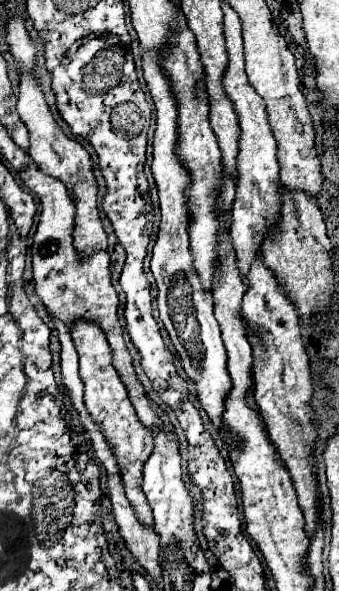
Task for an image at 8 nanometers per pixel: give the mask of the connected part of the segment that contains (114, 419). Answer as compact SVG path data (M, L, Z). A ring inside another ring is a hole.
M75 321L75 325L71 327L71 335L73 335L73 343L75 349L79 353L79 363L81 363L81 379L85 383L85 407L91 413L93 421L97 421L97 425L103 429L107 441L111 443L111 447L117 453L117 463L121 467L123 473L123 483L125 483L125 493L127 499L131 501L135 515L145 523L145 525L153 525L153 515L151 515L151 507L147 503L145 493L141 491L141 481L143 481L143 467L149 459L149 455L153 453L153 433L139 421L129 397L127 397L127 389L121 383L119 375L115 373L115 367L111 363L113 353L111 347L107 345L107 337L103 333L103 329L95 323L95 321Z

